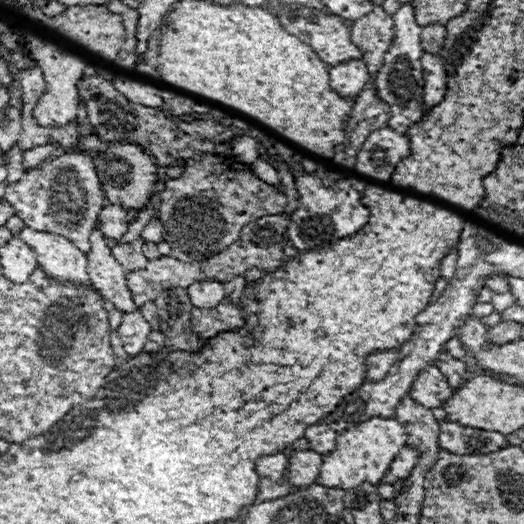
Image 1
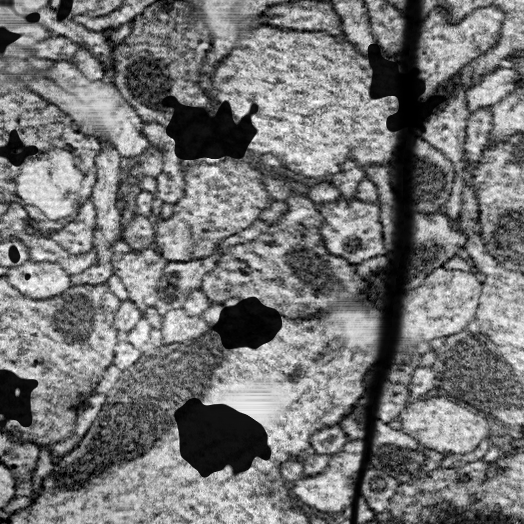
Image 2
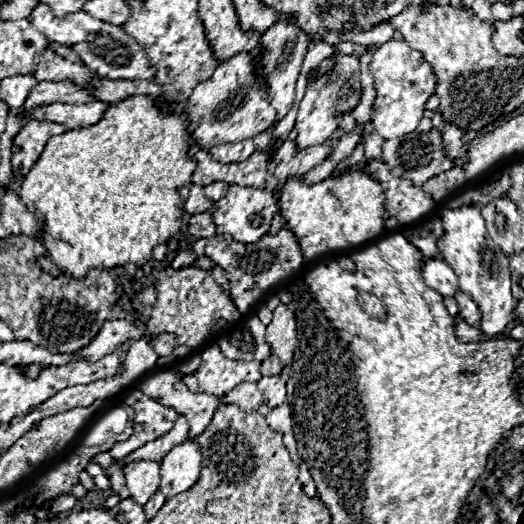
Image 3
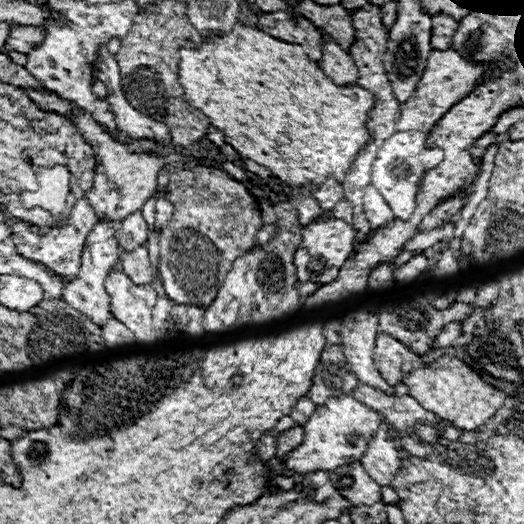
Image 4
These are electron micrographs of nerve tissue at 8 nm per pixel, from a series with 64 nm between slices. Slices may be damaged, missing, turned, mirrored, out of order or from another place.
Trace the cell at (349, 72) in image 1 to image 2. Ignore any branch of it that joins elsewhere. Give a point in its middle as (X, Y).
(356, 27)

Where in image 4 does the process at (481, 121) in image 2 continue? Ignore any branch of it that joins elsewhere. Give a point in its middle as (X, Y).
(522, 130)

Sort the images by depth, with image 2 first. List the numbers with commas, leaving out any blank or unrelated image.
2, 3, 4, 1

